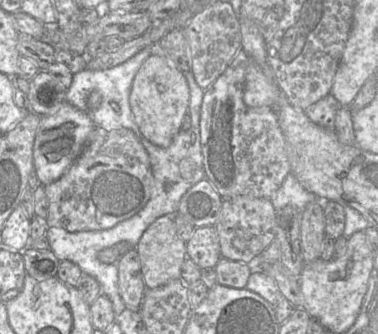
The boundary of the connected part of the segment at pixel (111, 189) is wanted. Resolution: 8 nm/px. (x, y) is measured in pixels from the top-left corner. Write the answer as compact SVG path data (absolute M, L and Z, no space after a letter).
M95 128L78 158L56 181L44 186L48 201L48 227L63 228L68 232L109 229L131 218L149 201L153 187L150 159L144 146L129 129L106 131Z

